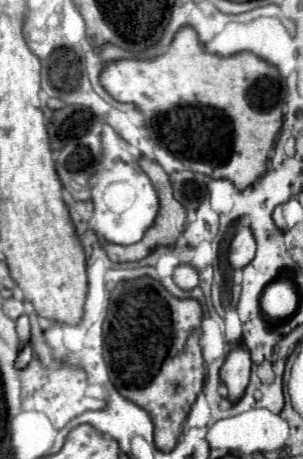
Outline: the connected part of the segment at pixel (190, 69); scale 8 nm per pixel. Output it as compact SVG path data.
M185 25L185 27L181 27L181 29L175 33L175 37L173 37L173 41L171 41L171 45L169 45L169 51L165 51L163 55L157 55L157 57L153 57L153 59L117 59L117 61L111 61L111 63L103 65L101 75L99 75L99 81L101 81L103 89L105 89L111 97L115 97L117 101L135 105L135 107L141 111L141 115L145 117L147 127L155 133L157 139L161 139L159 145L165 147L167 151L171 151L173 155L179 155L179 157L175 157L175 159L179 159L187 169L197 171L197 173L203 173L203 175L209 175L209 177L213 177L213 179L229 179L237 189L245 189L245 187L253 185L255 179L265 173L265 163L267 163L269 151L271 151L273 141L275 141L275 135L277 135L277 131L281 129L281 123L283 123L283 95L285 95L285 87L283 87L283 79L281 79L279 71L277 71L273 65L269 65L267 61L259 59L257 55L253 55L253 53L249 53L249 51L235 53L235 55L231 55L231 57L213 55L213 53L205 51L203 43L201 43L199 37L197 37L197 31L195 31L193 27L189 27L189 25Z

